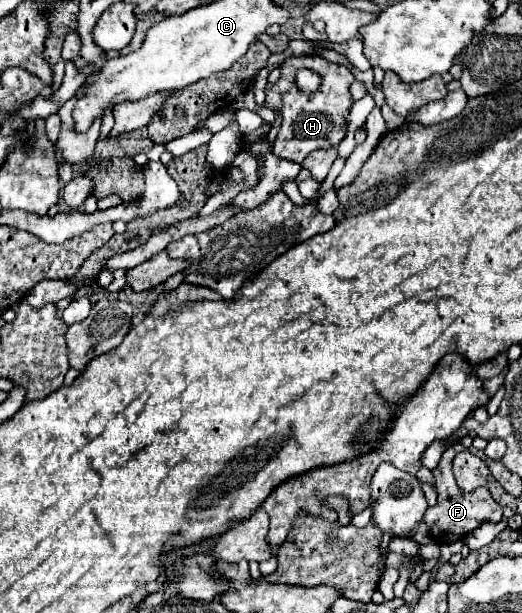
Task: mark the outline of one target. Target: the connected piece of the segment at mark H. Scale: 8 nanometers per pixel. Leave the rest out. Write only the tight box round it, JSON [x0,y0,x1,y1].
[267,56,353,162]

